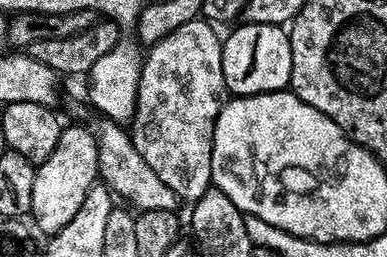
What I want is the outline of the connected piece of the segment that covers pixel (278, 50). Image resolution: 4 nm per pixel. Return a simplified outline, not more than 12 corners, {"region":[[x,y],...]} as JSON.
{"region":[[281,25],[225,34],[222,70],[239,97],[289,86],[292,47]]}

